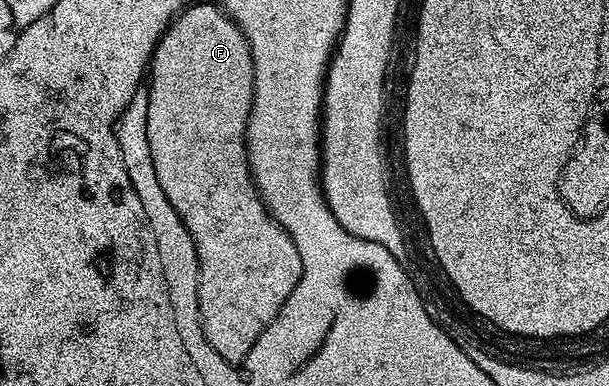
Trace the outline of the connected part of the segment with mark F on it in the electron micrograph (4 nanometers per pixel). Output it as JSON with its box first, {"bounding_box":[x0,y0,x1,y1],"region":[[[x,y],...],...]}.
{"bounding_box":[144,16,303,364],"region":[[[178,16],[170,25],[161,31],[153,53],[148,61],[148,89],[144,94],[146,112],[144,115],[144,137],[148,140],[148,153],[150,154],[150,169],[156,172],[156,180],[161,194],[166,202],[180,215],[192,240],[196,256],[198,257],[198,315],[204,336],[217,354],[225,362],[231,364],[245,363],[252,344],[272,324],[280,308],[288,300],[288,296],[296,288],[296,284],[303,278],[300,252],[296,252],[296,244],[292,236],[279,222],[270,215],[262,195],[254,185],[254,177],[250,174],[250,159],[246,156],[246,125],[250,119],[250,109],[254,103],[254,61],[250,55],[250,45],[244,32],[228,16],[222,18],[186,18]]]}

